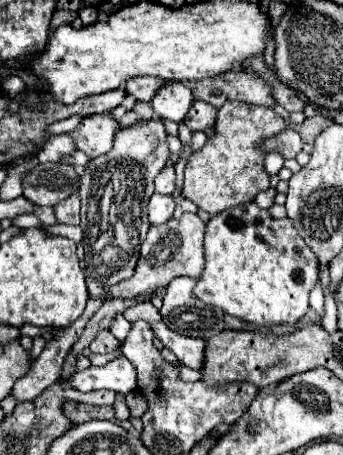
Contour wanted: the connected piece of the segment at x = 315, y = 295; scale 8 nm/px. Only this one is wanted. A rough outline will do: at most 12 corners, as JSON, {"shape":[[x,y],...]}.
{"shape":[[320,282],[310,292],[310,306],[324,314],[324,288]]}

